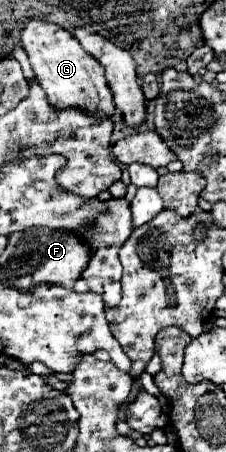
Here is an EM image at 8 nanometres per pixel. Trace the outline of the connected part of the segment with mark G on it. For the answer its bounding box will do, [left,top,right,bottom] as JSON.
[20,17,114,117]

